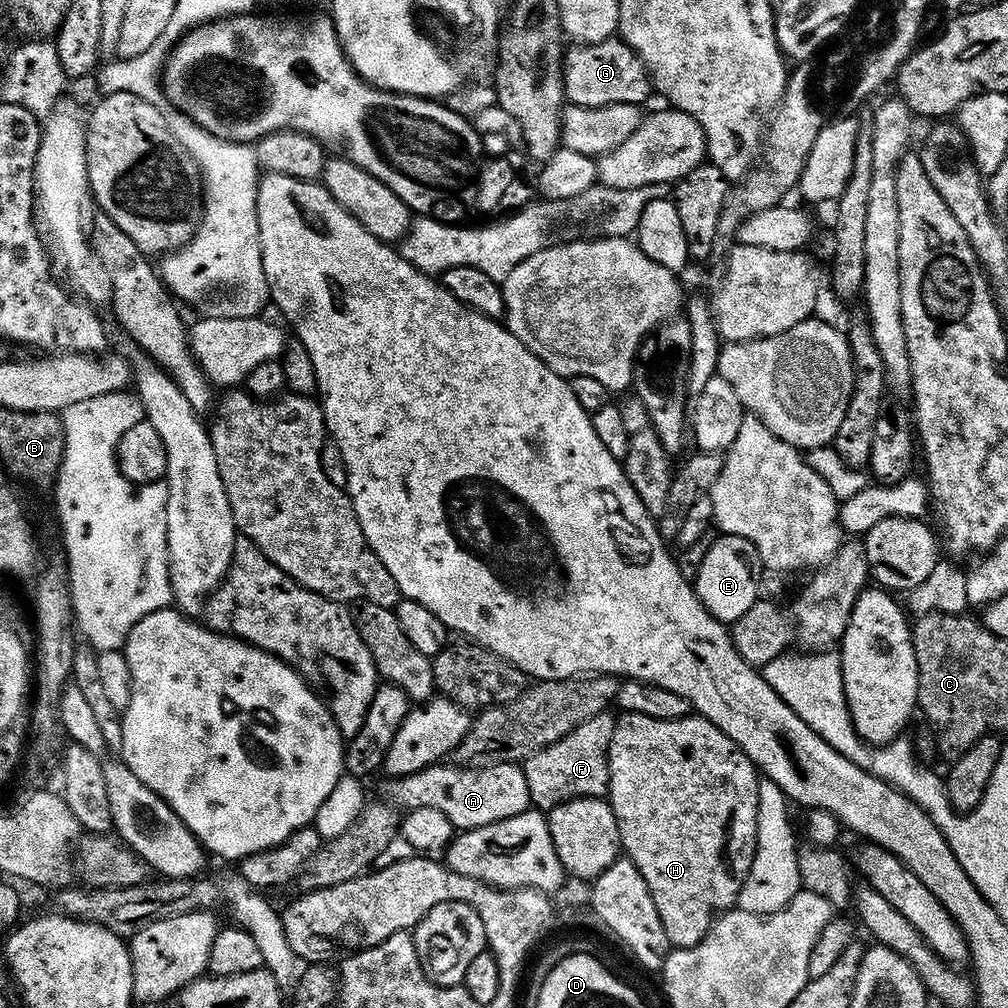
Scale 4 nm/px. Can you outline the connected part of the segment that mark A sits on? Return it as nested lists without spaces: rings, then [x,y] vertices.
[[[503,764],[493,768],[467,770],[459,766],[427,768],[413,776],[389,779],[384,792],[387,803],[397,810],[439,810],[450,818],[453,829],[471,830],[482,826],[494,826],[510,818],[518,818],[533,807],[530,786],[526,782],[523,767]]]

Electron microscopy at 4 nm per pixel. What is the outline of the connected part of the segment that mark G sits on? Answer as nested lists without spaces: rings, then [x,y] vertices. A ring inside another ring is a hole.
[[[613,38],[601,44],[582,44],[567,49],[564,58],[564,95],[569,105],[577,108],[608,106],[644,106],[654,96],[648,67],[623,39]]]

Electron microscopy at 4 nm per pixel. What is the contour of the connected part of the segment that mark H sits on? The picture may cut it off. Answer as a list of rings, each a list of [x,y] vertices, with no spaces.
[[[642,714],[621,715],[616,721],[614,742],[608,744],[608,761],[612,777],[607,799],[618,818],[623,851],[626,853],[627,859],[631,860],[632,865],[642,874],[642,878],[646,878],[646,886],[652,891],[654,906],[658,906],[662,926],[666,926],[669,945],[673,949],[698,946],[708,938],[708,931],[712,929],[714,917],[735,909],[739,905],[740,891],[754,866],[758,846],[758,794],[760,793],[761,773],[751,758],[725,732],[720,732],[718,726],[714,726],[699,714],[693,714],[685,720],[675,720],[674,722],[662,722],[654,718],[646,718]]]

